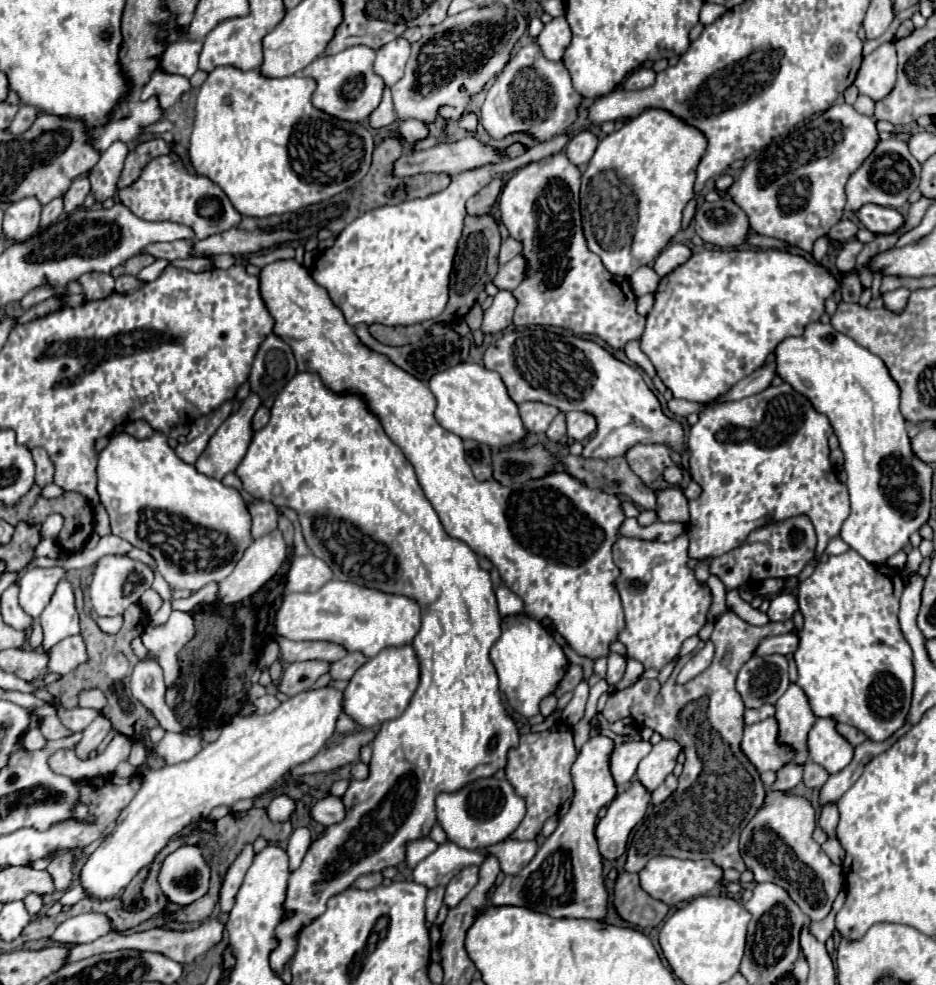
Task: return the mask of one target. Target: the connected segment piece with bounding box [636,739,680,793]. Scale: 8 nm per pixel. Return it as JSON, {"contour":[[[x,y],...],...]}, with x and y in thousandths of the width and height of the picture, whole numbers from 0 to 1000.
{"contour":[[[707,750],[684,773],[682,783],[679,783],[679,793],[686,795],[692,805],[699,805],[699,801],[718,785],[724,764],[726,764],[726,756],[722,752]]]}

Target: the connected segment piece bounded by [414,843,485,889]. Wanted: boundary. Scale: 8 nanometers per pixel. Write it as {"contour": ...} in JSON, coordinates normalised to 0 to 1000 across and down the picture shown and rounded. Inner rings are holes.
{"contour":[[[485,856],[468,858],[468,862],[451,872],[442,880],[442,894],[449,898],[455,898],[457,903],[476,898],[487,886],[491,886],[496,880],[513,878],[518,873],[518,868],[511,864],[491,862]]]}

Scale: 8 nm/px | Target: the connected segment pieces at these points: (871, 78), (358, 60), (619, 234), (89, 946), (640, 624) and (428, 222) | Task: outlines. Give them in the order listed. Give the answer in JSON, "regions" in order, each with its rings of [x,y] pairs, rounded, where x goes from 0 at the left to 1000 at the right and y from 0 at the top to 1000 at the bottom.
{"regions":[[[[957,42],[942,44],[936,52],[923,58],[912,86],[921,96],[940,103],[957,84]]],[[[391,46],[372,48],[359,56],[346,56],[335,60],[329,68],[323,70],[323,76],[338,80],[340,88],[333,96],[333,105],[350,117],[361,121],[372,121],[376,125],[391,123],[397,113],[406,107],[410,94],[410,80],[400,74],[397,66],[402,60],[402,52]]],[[[688,111],[682,119],[667,125],[665,131],[647,137],[628,172],[622,176],[620,214],[628,253],[637,257],[645,271],[656,279],[675,279],[686,269],[697,269],[701,259],[729,232],[729,216],[741,200],[744,172],[754,155],[752,135],[712,111]]],[[[231,933],[226,935],[220,935],[216,939],[212,939],[209,943],[201,943],[201,945],[182,945],[182,943],[171,943],[171,941],[165,941],[165,943],[158,943],[158,945],[150,945],[150,947],[126,947],[126,945],[120,945],[98,957],[92,957],[92,959],[81,959],[75,963],[75,972],[73,976],[79,978],[79,976],[85,976],[85,974],[92,974],[92,972],[98,972],[98,970],[107,970],[107,968],[113,968],[113,965],[128,965],[128,963],[145,963],[145,965],[165,965],[165,968],[173,968],[190,978],[205,978],[209,972],[218,970],[224,961],[229,961],[235,953],[237,953],[237,937],[233,937]]],[[[733,539],[716,551],[673,545],[662,545],[656,551],[656,572],[665,580],[658,596],[669,622],[669,635],[660,643],[660,651],[669,655],[671,667],[684,671],[690,679],[707,679],[724,667],[729,653],[752,637],[761,616],[759,596],[746,590],[741,578],[735,576],[735,553]]],[[[562,153],[560,157],[556,157],[556,159],[551,159],[551,161],[543,161],[543,163],[536,163],[536,165],[521,165],[521,168],[517,168],[517,170],[511,170],[511,172],[504,172],[504,174],[496,174],[496,176],[485,178],[483,184],[481,184],[481,188],[479,188],[474,194],[470,194],[470,196],[457,198],[457,200],[453,200],[453,202],[432,204],[432,206],[425,206],[425,208],[410,208],[410,210],[406,210],[406,212],[397,212],[397,214],[389,216],[387,220],[378,222],[374,228],[370,228],[370,230],[361,237],[361,241],[357,243],[357,249],[355,249],[353,253],[348,253],[348,255],[338,263],[338,267],[335,267],[333,275],[331,275],[331,279],[335,281],[335,285],[338,285],[342,291],[346,291],[346,293],[350,295],[353,304],[359,308],[359,312],[365,314],[365,318],[368,318],[368,322],[370,322],[370,326],[372,326],[374,330],[382,330],[382,328],[391,328],[391,330],[397,330],[397,328],[410,328],[410,330],[442,330],[442,328],[451,328],[451,326],[457,326],[457,324],[466,324],[466,322],[474,316],[476,306],[479,306],[479,287],[481,287],[483,263],[485,263],[485,259],[487,259],[489,243],[491,243],[491,239],[494,239],[494,224],[496,224],[496,218],[498,218],[498,210],[496,210],[498,204],[500,204],[504,198],[513,196],[513,192],[519,190],[519,188],[524,188],[528,182],[541,182],[541,180],[545,180],[551,172],[556,172],[558,168],[562,168],[562,165],[566,165],[566,163],[571,163],[571,161],[575,161],[575,159],[571,159],[566,153]]]]}

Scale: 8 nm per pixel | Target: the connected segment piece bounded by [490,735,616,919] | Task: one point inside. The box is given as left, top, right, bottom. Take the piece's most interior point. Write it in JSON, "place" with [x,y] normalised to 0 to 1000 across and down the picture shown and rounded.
{"place":[603,892]}

